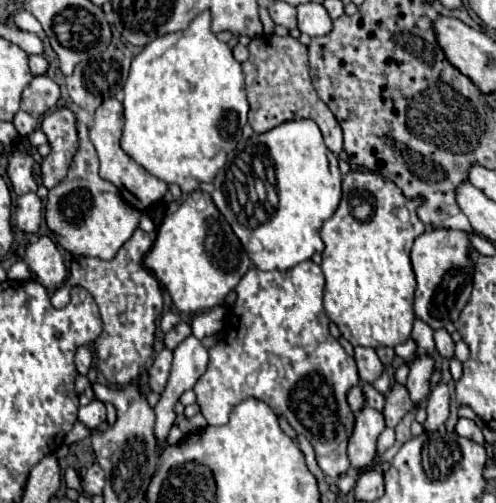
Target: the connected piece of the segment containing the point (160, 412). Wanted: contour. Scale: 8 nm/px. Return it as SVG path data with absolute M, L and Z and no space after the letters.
M188 336L176 350L174 350L174 362L172 372L168 378L168 386L162 392L160 402L156 404L156 438L162 444L168 436L168 430L172 428L176 414L174 404L182 396L182 392L194 388L196 380L204 374L208 366L208 348L202 346L202 342L196 336Z

